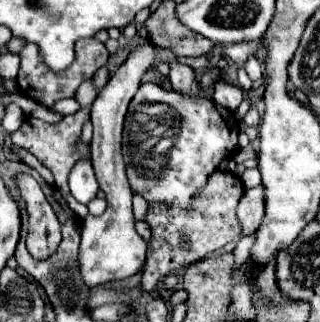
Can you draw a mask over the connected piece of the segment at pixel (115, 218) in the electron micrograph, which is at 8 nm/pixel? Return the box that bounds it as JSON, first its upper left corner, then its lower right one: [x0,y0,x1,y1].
[79,42,159,288]

